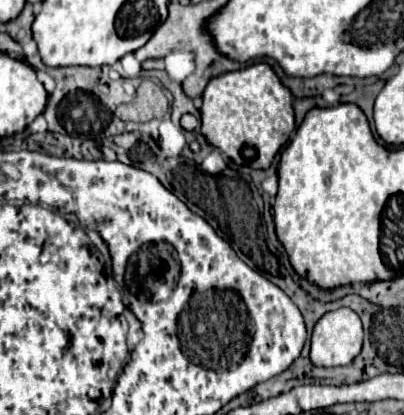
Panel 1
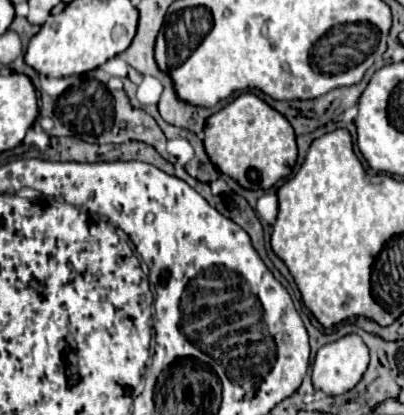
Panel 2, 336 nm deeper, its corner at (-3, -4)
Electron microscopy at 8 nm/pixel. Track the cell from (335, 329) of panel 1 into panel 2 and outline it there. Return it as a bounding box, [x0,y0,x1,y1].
[313,334,369,394]

